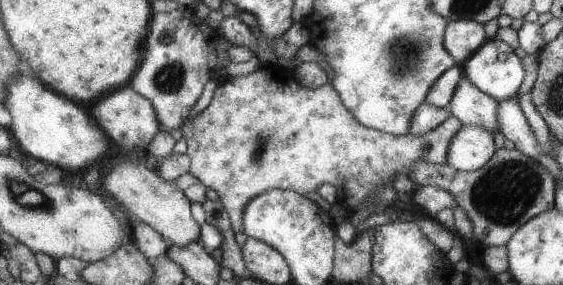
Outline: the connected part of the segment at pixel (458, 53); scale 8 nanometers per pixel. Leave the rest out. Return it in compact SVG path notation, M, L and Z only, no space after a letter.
M472 20L449 21L442 34L442 45L453 57L453 60L462 64L465 59L485 40L482 25Z

